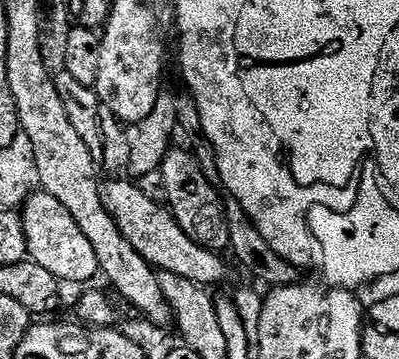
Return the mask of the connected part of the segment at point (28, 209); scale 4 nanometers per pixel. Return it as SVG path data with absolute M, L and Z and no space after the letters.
M35 192L21 207L20 213L26 232L26 249L33 262L40 264L40 268L48 268L52 276L66 284L90 282L94 277L99 277L96 252L92 250L88 236L80 230L80 224L72 220L68 208L64 208L56 196Z

